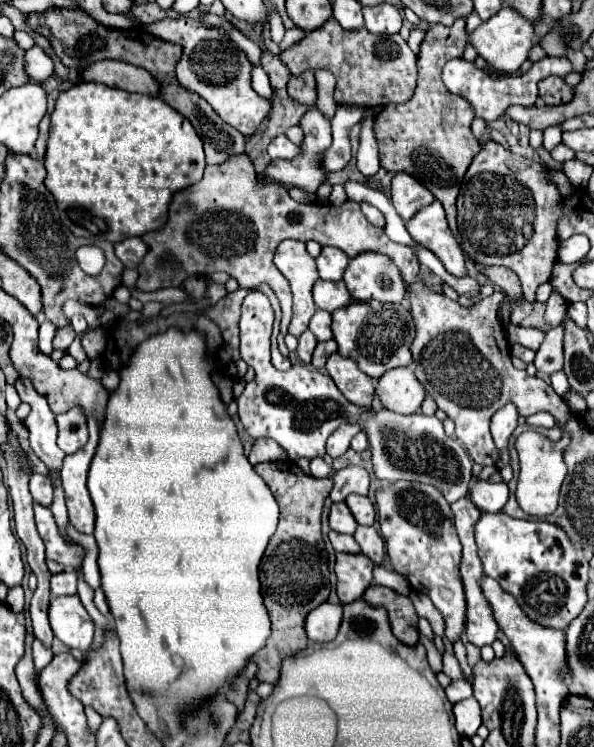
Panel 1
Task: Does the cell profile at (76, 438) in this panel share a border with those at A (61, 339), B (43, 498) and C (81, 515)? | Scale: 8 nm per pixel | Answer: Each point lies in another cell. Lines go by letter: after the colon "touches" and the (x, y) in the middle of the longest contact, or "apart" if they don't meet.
A: apart
B: apart
C: touches (78, 450)

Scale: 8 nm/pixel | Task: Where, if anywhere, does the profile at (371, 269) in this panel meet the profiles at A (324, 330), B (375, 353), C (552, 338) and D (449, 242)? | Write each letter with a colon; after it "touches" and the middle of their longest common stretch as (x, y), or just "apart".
A: apart
B: touches (377, 300)
C: apart
D: apart

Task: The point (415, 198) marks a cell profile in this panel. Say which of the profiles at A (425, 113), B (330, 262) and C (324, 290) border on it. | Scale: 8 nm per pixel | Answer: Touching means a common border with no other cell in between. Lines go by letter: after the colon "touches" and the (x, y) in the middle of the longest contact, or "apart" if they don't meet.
A: touches (418, 181)
B: apart
C: apart

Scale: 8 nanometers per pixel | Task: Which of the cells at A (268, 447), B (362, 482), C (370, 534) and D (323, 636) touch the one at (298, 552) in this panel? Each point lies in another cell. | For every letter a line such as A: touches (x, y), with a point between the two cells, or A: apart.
A: touches (270, 461)
B: touches (332, 486)
C: apart
D: touches (306, 616)

